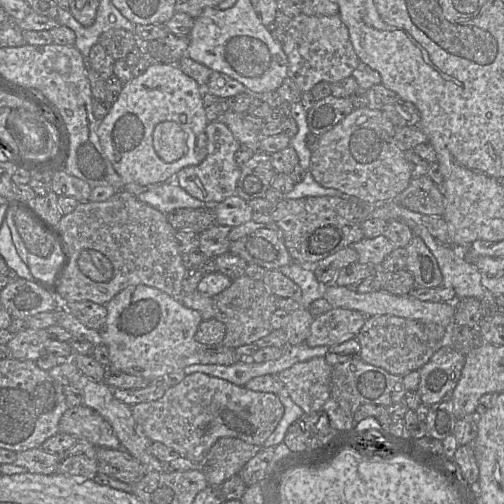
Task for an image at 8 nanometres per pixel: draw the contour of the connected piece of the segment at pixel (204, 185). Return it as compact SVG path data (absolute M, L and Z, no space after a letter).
M220 120L209 122L205 132L208 137L207 156L200 164L181 169L175 180L192 197L206 203L220 203L236 194L240 166L235 161L235 153L240 143Z

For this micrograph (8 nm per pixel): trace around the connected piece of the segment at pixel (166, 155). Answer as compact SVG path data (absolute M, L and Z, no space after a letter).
M160 122L153 130L153 147L164 162L173 163L187 153L187 134L176 122Z

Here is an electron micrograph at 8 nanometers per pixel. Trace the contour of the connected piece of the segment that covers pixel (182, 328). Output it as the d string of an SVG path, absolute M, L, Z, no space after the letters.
M129 286L110 300L106 308L107 318L100 335L108 348L113 370L149 380L160 380L194 364L229 366L240 361L236 348L207 346L197 342L195 334L203 321L201 314L185 307L180 299L156 288Z

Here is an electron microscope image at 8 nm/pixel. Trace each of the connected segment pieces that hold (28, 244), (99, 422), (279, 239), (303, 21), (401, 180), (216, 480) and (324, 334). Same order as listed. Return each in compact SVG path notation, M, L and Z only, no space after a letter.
M10 210L5 221L10 228L16 251L26 265L28 251L42 258L53 252L56 245L53 236L23 210Z
M85 405L68 408L64 412L59 421L59 432L89 441L96 447L122 449L111 425Z
M246 222L234 227L229 233L229 251L243 258L247 263L256 264L265 270L278 270L293 262L285 244L282 230L273 222Z
M303 13L291 19L282 44L288 59L288 77L302 92L310 91L321 81L330 84L352 75L360 60L350 40L348 28L338 15L308 16Z
M370 107L355 108L333 128L319 136L319 144L311 154L308 171L321 186L334 188L364 202L393 200L408 187L412 179L405 151L396 142L395 126L380 109Z
M222 437L197 464L197 469L205 475L208 486L221 486L223 482L237 475L262 447L238 438Z
M332 308L314 317L305 344L330 347L356 338L366 319L367 316L359 311Z

